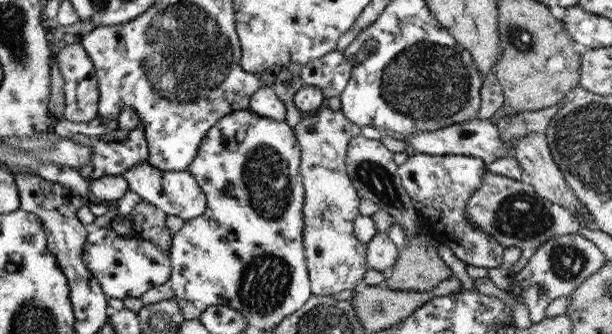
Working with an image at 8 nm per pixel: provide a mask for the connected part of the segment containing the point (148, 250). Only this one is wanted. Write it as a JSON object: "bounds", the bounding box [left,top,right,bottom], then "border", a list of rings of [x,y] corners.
{"bounds":[83,226,171,301],"border":[[[109,226],[89,230],[83,246],[83,256],[87,269],[97,278],[103,294],[112,299],[124,301],[129,297],[141,297],[149,289],[168,282],[171,275],[171,263],[167,249],[146,240],[142,241],[137,234],[131,238],[117,236]]]}

